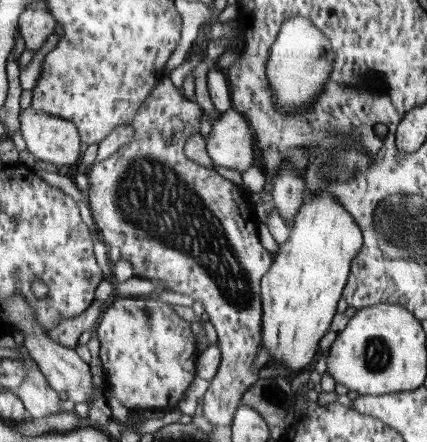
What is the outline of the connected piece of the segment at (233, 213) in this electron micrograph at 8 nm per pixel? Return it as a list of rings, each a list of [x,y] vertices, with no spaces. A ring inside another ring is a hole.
[[[164,76],[161,81],[154,87],[151,95],[143,102],[141,109],[136,113],[136,117],[132,119],[132,126],[134,137],[132,141],[126,146],[120,148],[116,154],[113,154],[107,160],[98,162],[91,166],[90,172],[87,174],[90,188],[85,193],[86,199],[89,200],[92,216],[95,223],[98,225],[100,238],[111,246],[118,246],[120,248],[119,260],[128,261],[135,271],[135,276],[142,277],[148,280],[160,280],[162,284],[159,290],[172,290],[182,294],[188,294],[194,302],[202,302],[204,310],[210,315],[210,322],[215,328],[217,344],[221,350],[221,363],[218,367],[217,373],[210,381],[210,385],[202,397],[203,404],[201,413],[205,416],[211,424],[216,426],[228,426],[233,424],[233,418],[236,409],[240,406],[240,401],[244,397],[244,393],[252,386],[258,379],[258,374],[261,370],[259,366],[254,364],[258,350],[261,349],[262,344],[262,301],[261,301],[261,278],[270,270],[274,255],[272,255],[260,242],[258,230],[252,227],[253,219],[246,209],[243,209],[243,201],[238,194],[238,188],[234,186],[230,180],[226,180],[214,169],[204,168],[193,160],[186,158],[184,154],[184,143],[188,136],[192,137],[196,131],[200,131],[200,119],[202,118],[201,106],[198,103],[187,101],[178,88],[170,81],[169,76]]]

